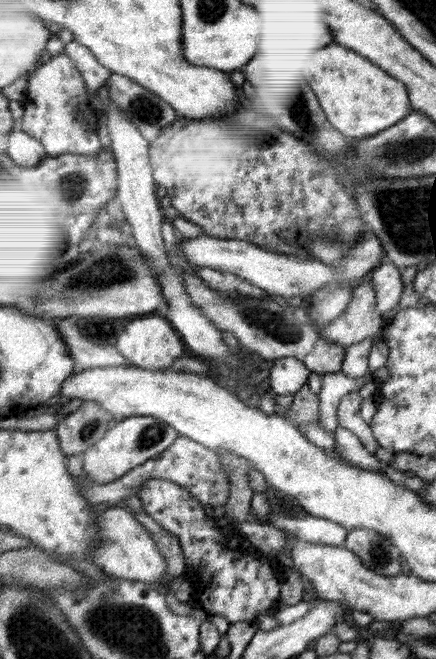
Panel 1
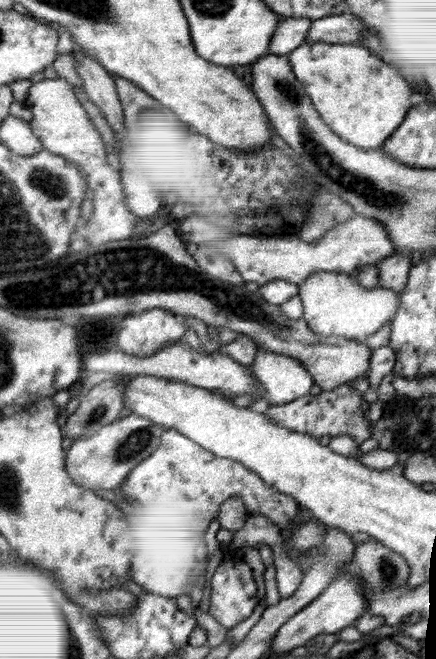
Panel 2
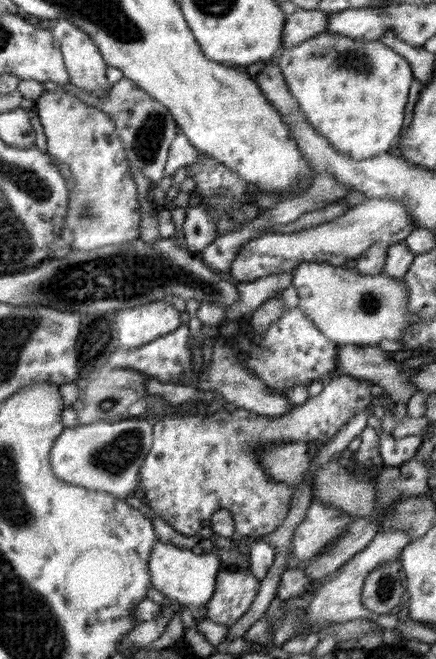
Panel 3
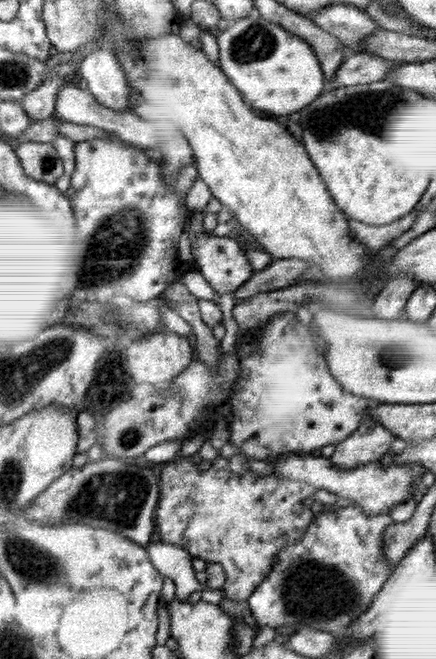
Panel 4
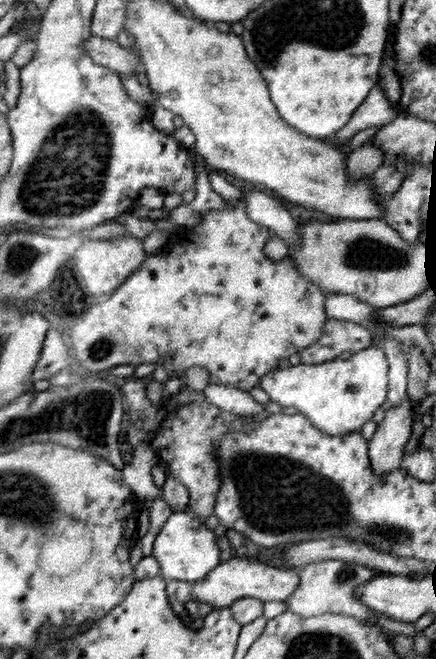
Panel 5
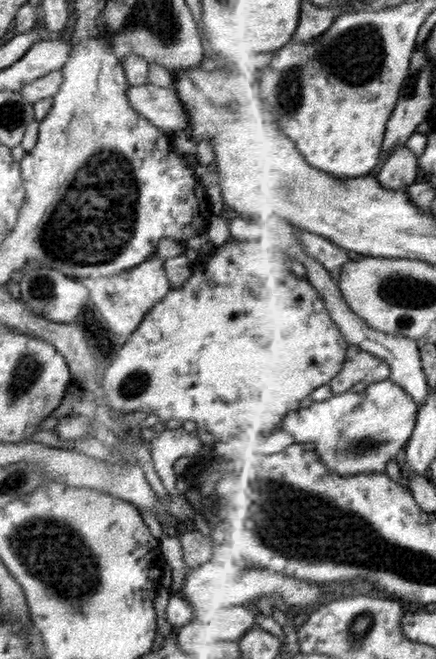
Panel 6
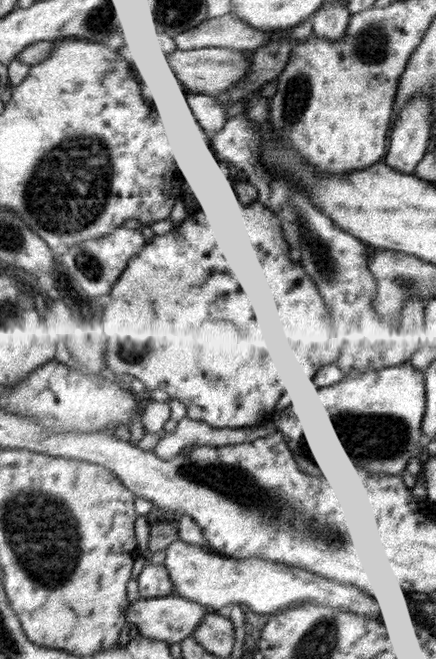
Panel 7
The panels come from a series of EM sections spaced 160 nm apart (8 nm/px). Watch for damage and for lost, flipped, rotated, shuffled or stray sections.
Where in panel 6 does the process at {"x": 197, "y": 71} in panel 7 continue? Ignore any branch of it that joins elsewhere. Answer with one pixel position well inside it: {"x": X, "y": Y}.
{"x": 161, "y": 106}

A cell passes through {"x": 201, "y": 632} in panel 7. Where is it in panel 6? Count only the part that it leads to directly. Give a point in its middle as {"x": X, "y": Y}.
{"x": 258, "y": 646}

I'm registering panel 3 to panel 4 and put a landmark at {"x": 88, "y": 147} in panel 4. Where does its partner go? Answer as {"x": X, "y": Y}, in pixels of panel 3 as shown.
{"x": 60, "y": 108}

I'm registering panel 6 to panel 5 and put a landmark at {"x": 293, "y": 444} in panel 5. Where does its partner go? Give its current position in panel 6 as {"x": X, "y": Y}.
{"x": 319, "y": 478}

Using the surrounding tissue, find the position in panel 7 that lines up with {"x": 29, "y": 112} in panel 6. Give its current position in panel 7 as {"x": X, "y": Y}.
{"x": 4, "y": 83}

